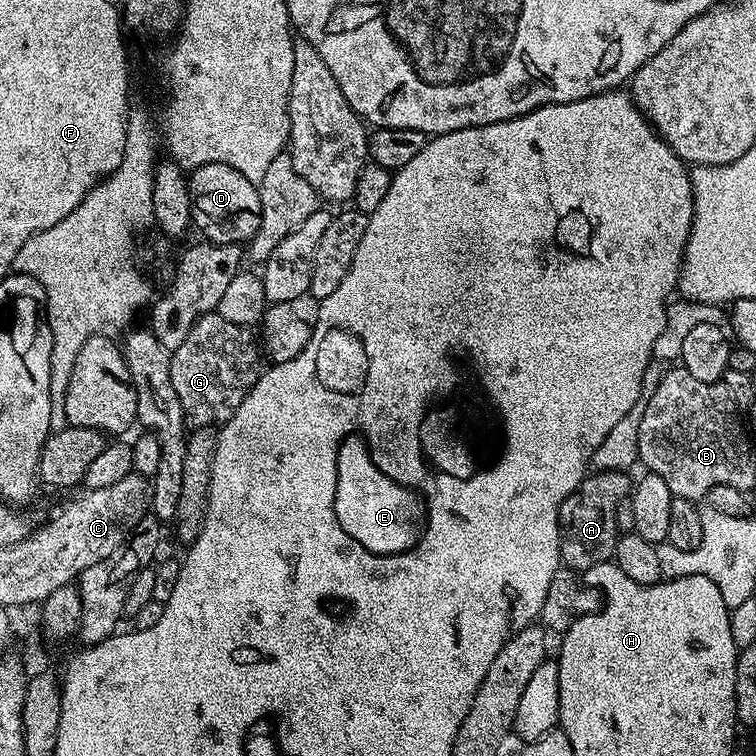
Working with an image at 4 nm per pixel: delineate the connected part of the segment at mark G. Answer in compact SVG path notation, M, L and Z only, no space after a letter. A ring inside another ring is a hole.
M219 312L200 316L180 347L173 349L171 358L171 382L182 403L185 421L193 427L220 426L233 416L234 410L244 401L246 394L256 384L262 371L262 350L259 341L247 325L229 322Z

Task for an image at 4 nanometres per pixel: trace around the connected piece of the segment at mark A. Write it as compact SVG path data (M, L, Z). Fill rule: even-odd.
M627 471L601 472L599 475L589 474L570 494L570 498L566 498L566 502L562 502L562 510L560 511L560 558L563 567L573 568L578 574L586 574L590 570L590 566L609 563L615 557L616 537L618 535L616 526L618 506L623 500L629 499L634 487L633 477L630 478L628 475Z

